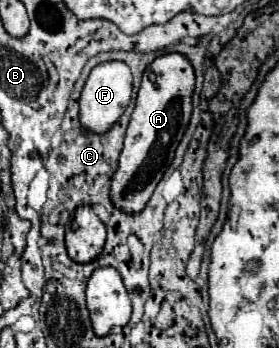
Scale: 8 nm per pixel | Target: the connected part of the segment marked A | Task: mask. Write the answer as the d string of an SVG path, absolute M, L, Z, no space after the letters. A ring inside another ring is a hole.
M167 53L157 57L149 65L147 73L143 75L141 87L137 91L137 105L125 133L125 147L119 159L119 169L111 183L111 201L115 207L125 211L141 211L145 207L153 195L153 189L173 161L175 149L189 125L193 109L195 71L183 53ZM149 71L157 75L155 81L147 79Z

